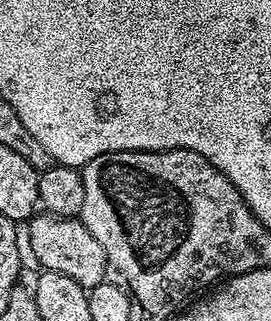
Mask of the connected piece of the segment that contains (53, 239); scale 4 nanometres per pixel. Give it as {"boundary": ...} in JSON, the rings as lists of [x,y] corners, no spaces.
{"boundary":[[[40,213],[27,224],[28,239],[26,235],[26,247],[32,250],[32,255],[41,264],[43,270],[63,273],[78,281],[85,289],[91,289],[94,285],[105,282],[108,270],[106,269],[106,253],[102,253],[102,245],[86,225],[75,219],[57,219],[55,215]]]}

